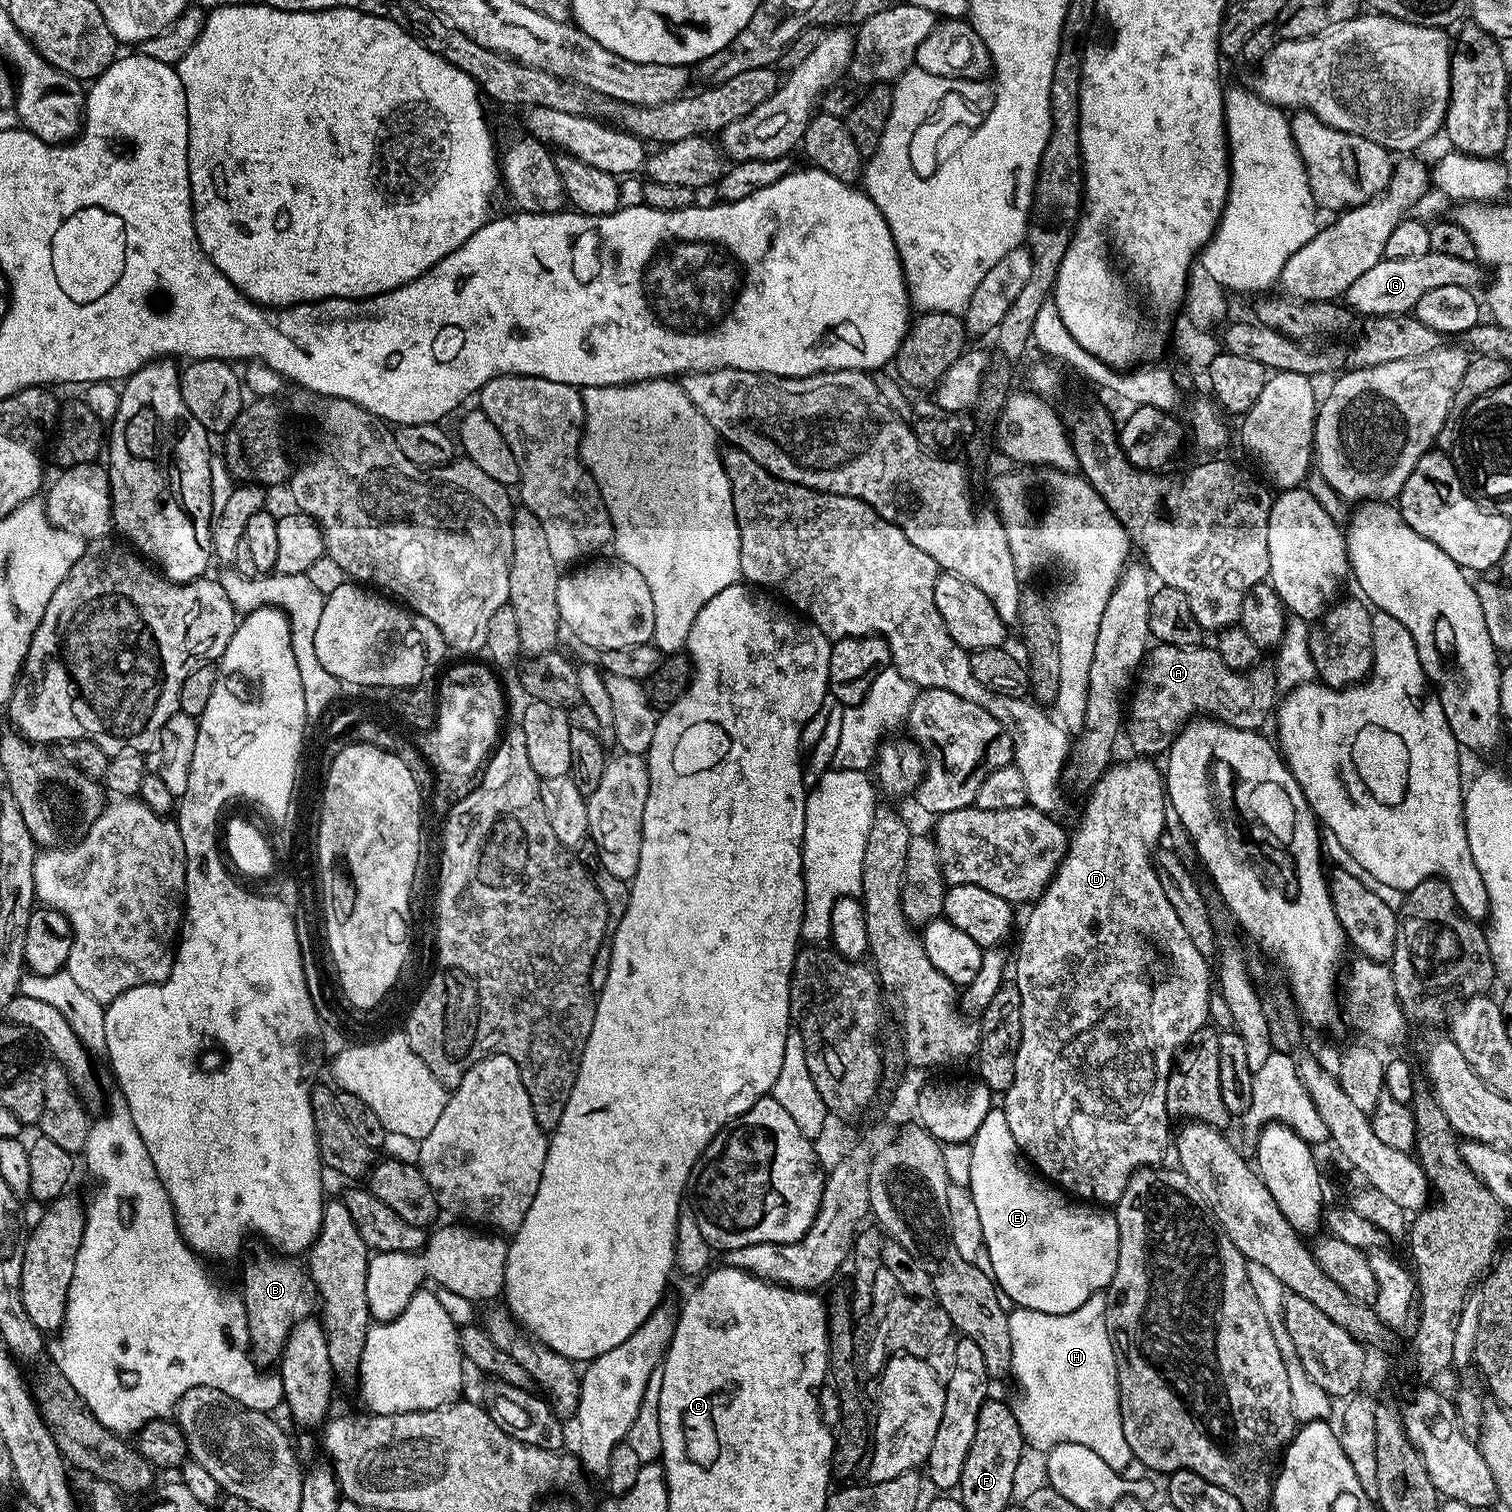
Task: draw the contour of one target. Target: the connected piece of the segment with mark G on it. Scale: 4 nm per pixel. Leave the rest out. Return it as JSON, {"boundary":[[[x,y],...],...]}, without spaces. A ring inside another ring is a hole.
{"boundary":[[[1427,252],[1422,258],[1394,258],[1393,260],[1382,259],[1354,286],[1344,291],[1342,300],[1353,313],[1361,312],[1361,317],[1373,316],[1402,316],[1411,313],[1416,307],[1418,298],[1437,286],[1462,286],[1463,288],[1475,289],[1480,280],[1482,268],[1479,263],[1453,258],[1447,254]],[[1356,311],[1356,312],[1355,312]]]}

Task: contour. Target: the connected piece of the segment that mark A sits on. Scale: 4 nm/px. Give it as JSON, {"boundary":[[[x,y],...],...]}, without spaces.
{"boundary":[[[1157,643],[1147,653],[1142,665],[1142,671],[1135,681],[1136,693],[1132,696],[1132,709],[1126,712],[1126,736],[1132,743],[1133,753],[1143,754],[1148,758],[1167,753],[1174,738],[1187,726],[1193,718],[1215,718],[1221,724],[1228,724],[1238,730],[1255,732],[1263,729],[1264,723],[1269,723],[1274,709],[1278,704],[1278,689],[1276,687],[1275,670],[1271,663],[1257,663],[1247,670],[1237,670],[1226,666],[1216,653],[1215,647],[1197,646],[1195,648],[1179,648],[1173,644]]]}

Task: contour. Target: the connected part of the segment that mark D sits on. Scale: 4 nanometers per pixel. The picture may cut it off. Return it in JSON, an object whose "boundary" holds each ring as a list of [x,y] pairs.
{"boundary":[[[1132,758],[1136,760],[1128,760],[1125,764],[1113,763],[1107,772],[1101,774],[1099,780],[1091,785],[1092,794],[1088,798],[1088,805],[1085,806],[1084,812],[1088,816],[1084,816],[1080,820],[1080,825],[1076,828],[1076,833],[1071,833],[1068,841],[1068,853],[1062,858],[1062,862],[1058,866],[1058,870],[1052,875],[1052,881],[1046,886],[1046,890],[1041,894],[1040,899],[1031,905],[1032,913],[1028,916],[1028,921],[1024,924],[1024,933],[1020,936],[1020,949],[1016,952],[1016,976],[1014,983],[1018,986],[1018,990],[1022,994],[1022,1042],[1018,1046],[1018,1058],[1014,1062],[1014,1082],[1008,1087],[1007,1092],[1002,1096],[1002,1107],[1006,1114],[1006,1122],[1010,1122],[1010,1134],[1014,1134],[1014,1142],[1020,1148],[1021,1153],[1029,1161],[1033,1160],[1039,1171],[1053,1185],[1059,1186],[1065,1193],[1071,1194],[1073,1197],[1079,1198],[1084,1202],[1091,1202],[1097,1206],[1114,1206],[1120,1200],[1122,1190],[1126,1190],[1128,1180],[1135,1172],[1141,1168],[1151,1168],[1159,1165],[1160,1160],[1164,1156],[1164,1151],[1169,1151],[1170,1148],[1170,1132],[1168,1136],[1168,1123],[1170,1117],[1166,1110],[1166,1082],[1170,1078],[1174,1065],[1178,1060],[1178,1053],[1184,1044],[1199,1028],[1205,1027],[1209,1023],[1208,1007],[1210,1006],[1210,998],[1214,994],[1214,972],[1208,964],[1209,957],[1198,954],[1197,948],[1194,946],[1194,941],[1186,935],[1186,929],[1182,926],[1182,922],[1178,918],[1178,913],[1174,911],[1174,906],[1170,906],[1170,901],[1166,899],[1166,893],[1162,891],[1162,885],[1158,883],[1158,874],[1156,873],[1156,861],[1154,853],[1161,843],[1161,836],[1164,830],[1164,816],[1170,812],[1169,805],[1166,803],[1166,789],[1164,787],[1164,777],[1161,769],[1156,769],[1151,759],[1148,758]]]}

